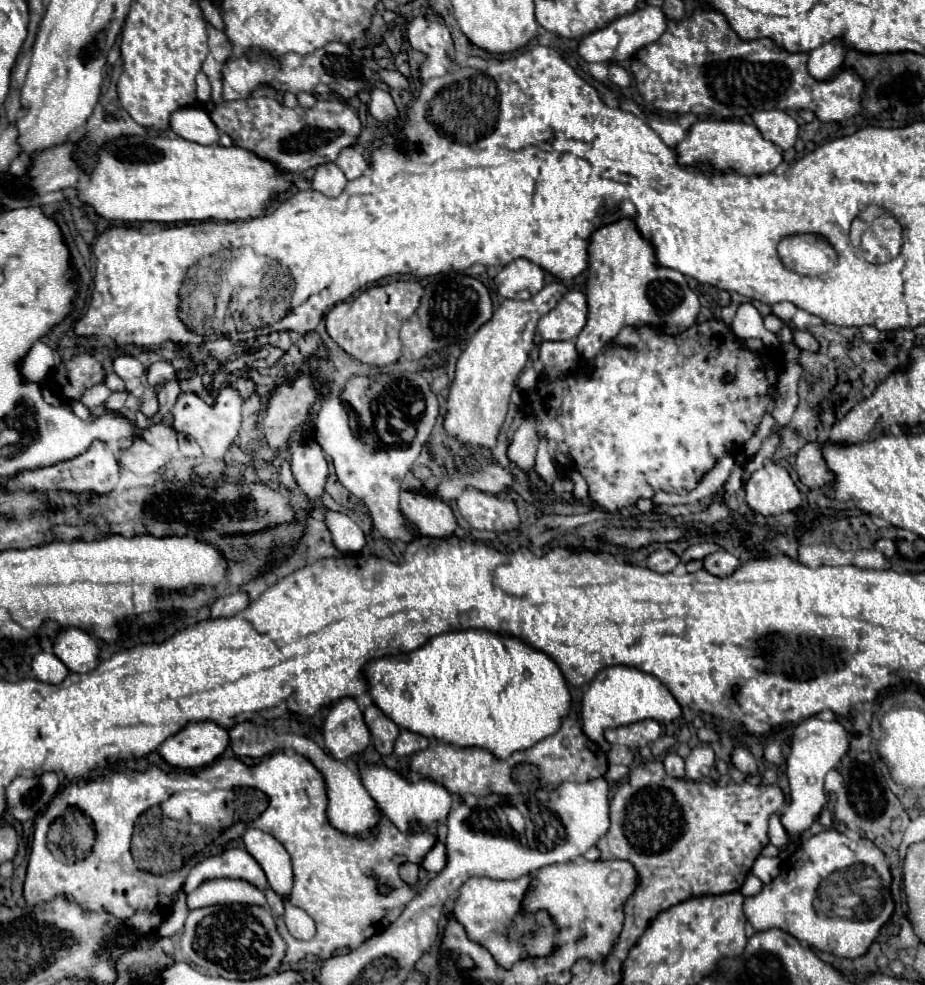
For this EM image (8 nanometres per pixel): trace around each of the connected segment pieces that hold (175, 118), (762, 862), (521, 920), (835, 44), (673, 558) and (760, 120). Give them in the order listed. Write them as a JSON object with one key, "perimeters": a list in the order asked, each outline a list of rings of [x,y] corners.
{"perimeters":[[[[180,109],[176,113],[172,113],[172,121],[170,121],[170,129],[192,143],[200,143],[200,145],[212,145],[218,141],[218,129],[212,123],[212,119],[208,117],[206,111],[202,109]]],[[[760,855],[754,861],[754,865],[752,865],[752,875],[756,875],[762,883],[772,881],[776,877],[776,873],[780,873],[780,869],[778,869],[778,857],[768,859],[768,857],[762,857]]],[[[530,875],[514,881],[494,881],[488,877],[470,877],[462,883],[454,903],[454,917],[464,925],[468,937],[484,945],[502,967],[512,967],[518,959],[528,955],[548,955],[554,949],[554,931],[548,913],[526,917],[520,913],[520,901],[530,885]]],[[[832,39],[808,53],[808,73],[818,81],[832,77],[844,63],[846,47],[842,39]]],[[[658,549],[648,557],[648,567],[656,573],[670,573],[680,563],[680,557],[670,549]]],[[[779,109],[760,110],[752,114],[752,124],[758,127],[762,137],[783,153],[792,148],[798,139],[798,124],[786,111]]]]}

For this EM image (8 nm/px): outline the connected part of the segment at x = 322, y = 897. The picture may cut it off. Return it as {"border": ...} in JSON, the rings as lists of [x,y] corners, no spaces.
{"border":[[[276,751],[272,755],[268,755],[266,759],[262,759],[258,765],[250,767],[238,757],[220,758],[211,765],[207,765],[201,771],[195,773],[195,788],[198,788],[199,781],[203,783],[207,779],[209,790],[221,788],[223,785],[258,785],[258,789],[266,795],[268,799],[268,807],[266,811],[260,815],[260,819],[254,819],[252,825],[270,833],[272,837],[276,837],[276,841],[280,841],[284,845],[284,849],[288,851],[288,855],[292,857],[292,865],[294,865],[294,887],[290,893],[290,903],[304,909],[316,923],[316,937],[312,941],[302,941],[302,943],[290,943],[286,953],[288,959],[284,959],[284,963],[296,963],[300,959],[304,959],[304,955],[312,953],[318,959],[328,959],[338,951],[352,951],[356,949],[360,943],[364,943],[368,937],[382,933],[384,927],[388,927],[392,921],[396,921],[402,913],[402,909],[406,907],[406,903],[414,897],[414,889],[410,885],[406,885],[400,877],[398,877],[398,867],[406,861],[410,863],[420,863],[424,859],[424,855],[430,851],[434,837],[426,831],[420,833],[402,833],[398,831],[386,817],[382,817],[376,833],[368,839],[354,839],[348,837],[340,831],[336,831],[328,819],[326,819],[326,789],[324,789],[324,777],[322,773],[302,755],[294,753],[294,751]]]}

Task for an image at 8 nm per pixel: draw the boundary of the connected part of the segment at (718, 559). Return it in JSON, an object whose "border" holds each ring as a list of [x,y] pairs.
{"border":[[[716,551],[704,559],[704,569],[716,577],[726,577],[738,567],[738,559],[728,551]]]}

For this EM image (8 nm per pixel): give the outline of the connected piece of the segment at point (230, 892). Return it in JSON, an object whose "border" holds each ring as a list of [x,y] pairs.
{"border":[[[210,879],[186,895],[188,909],[204,909],[228,903],[266,907],[266,897],[256,885],[242,879]]]}

